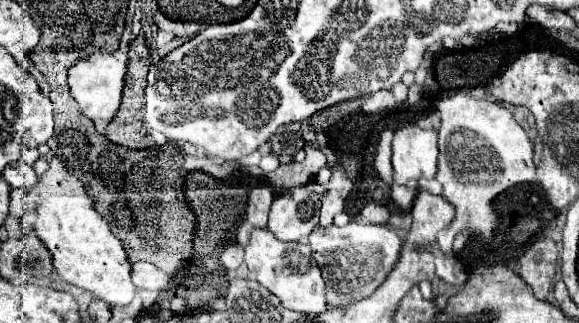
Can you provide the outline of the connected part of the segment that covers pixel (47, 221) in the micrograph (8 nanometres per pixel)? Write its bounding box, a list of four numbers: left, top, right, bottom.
[20,197,136,305]

